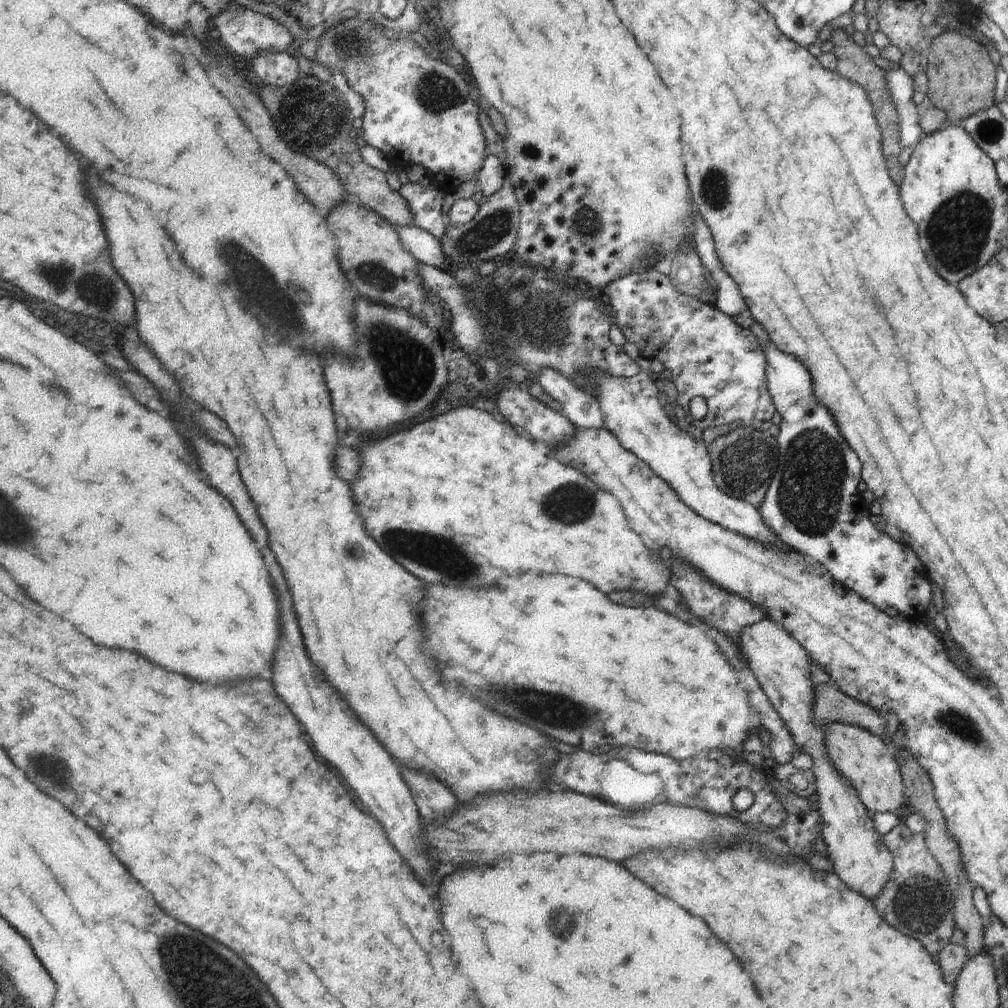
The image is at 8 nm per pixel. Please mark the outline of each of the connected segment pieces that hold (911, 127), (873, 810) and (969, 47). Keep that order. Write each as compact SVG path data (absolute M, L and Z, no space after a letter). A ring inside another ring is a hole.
M893 64L885 74L885 82L891 94L891 104L897 112L897 140L899 148L911 148L919 142L921 138L921 128L919 128L919 116L921 108L913 104L913 92L911 92L911 78L897 66Z
M825 724L825 744L829 746L829 762L855 786L857 798L869 814L895 814L895 810L901 808L905 800L905 788L899 768L891 756L891 750L885 748L877 736L855 726Z
M941 30L929 44L927 54L927 100L931 108L947 112L947 120L965 120L977 110L995 104L995 68L987 50L973 38Z

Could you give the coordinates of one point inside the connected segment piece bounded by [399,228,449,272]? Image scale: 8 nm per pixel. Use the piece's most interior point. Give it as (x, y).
(425, 246)

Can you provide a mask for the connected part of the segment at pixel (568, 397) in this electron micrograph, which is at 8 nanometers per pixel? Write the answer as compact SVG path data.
M543 372L537 384L557 404L561 404L561 412L567 422L571 422L577 430L603 430L603 412L595 396L577 388L571 380L559 376L557 372Z

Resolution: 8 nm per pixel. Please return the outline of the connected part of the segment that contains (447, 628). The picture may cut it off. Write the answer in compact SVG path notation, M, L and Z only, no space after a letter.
M525 574L515 578L505 578L503 584L495 584L495 588L479 588L479 590L459 590L459 588L445 588L445 586L427 586L427 628L431 628L431 644L435 644L435 652L439 652L439 660L443 660L443 668L447 668L447 676L457 682L465 682L463 688L471 692L471 696L479 696L479 700L487 698L487 704L499 708L499 712L515 716L549 736L567 742L569 746L585 750L587 754L593 752L609 752L609 748L627 746L639 748L645 752L665 754L673 760L691 760L697 756L709 754L739 754L745 742L751 736L759 736L763 730L759 722L759 712L753 708L751 700L747 700L747 690L739 682L737 672L731 664L723 658L719 648L703 634L699 628L685 624L673 618L667 612L655 608L625 608L609 602L601 592L597 592L591 584L567 576L539 576L539 574Z

